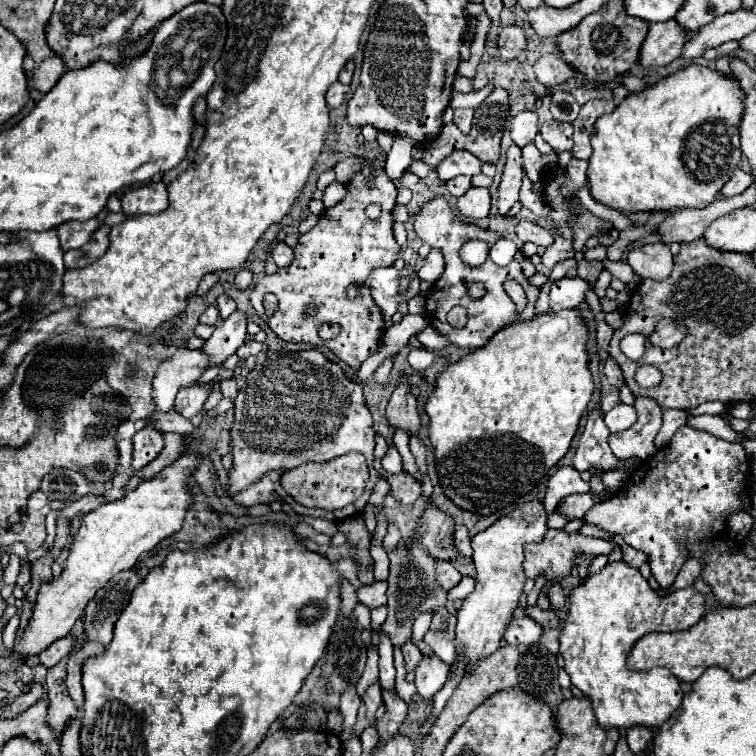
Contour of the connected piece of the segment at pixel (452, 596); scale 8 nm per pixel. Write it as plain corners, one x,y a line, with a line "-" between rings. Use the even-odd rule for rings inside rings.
463,577
456,587
448,591
447,599
452,602
456,599
465,599
474,587
475,581
472,577

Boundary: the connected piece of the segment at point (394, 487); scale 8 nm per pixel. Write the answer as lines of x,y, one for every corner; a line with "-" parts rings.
406,471
398,475
386,475
386,481
390,485
390,495
400,505
412,505
422,495
422,483
414,481
414,477

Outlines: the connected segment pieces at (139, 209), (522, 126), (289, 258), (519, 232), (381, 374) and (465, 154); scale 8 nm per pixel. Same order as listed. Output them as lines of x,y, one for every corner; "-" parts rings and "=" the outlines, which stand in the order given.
150,181
128,189
122,195
122,211
126,215
136,213
162,213
168,207
168,187
162,181
=
522,111
512,119
510,125
510,133
512,133
512,141
520,147
534,143
534,137
540,133
540,125
538,125
538,115
536,111
=
278,243
278,247
274,249
274,263
278,265
278,269
288,267
294,261
294,249
288,247
286,243
=
520,221
516,225
516,237
522,241
522,243
534,243
534,245
542,245
542,247
548,247
552,245
552,235
542,229
538,223
532,223
532,221
=
386,359
380,369
374,373
374,383
380,387
386,387
390,383
390,371
392,371
392,359
=
454,151
436,167
436,171
442,181
448,181
458,175
474,177
480,174
480,167
482,167
482,161
476,159
470,151

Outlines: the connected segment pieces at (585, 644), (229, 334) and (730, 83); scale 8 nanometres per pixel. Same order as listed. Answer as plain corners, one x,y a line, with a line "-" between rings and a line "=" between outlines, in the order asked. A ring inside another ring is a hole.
624,561
606,565
598,575
592,575
580,583
580,587
572,589
570,597
570,609
568,617
562,627
560,635
560,655
566,661
566,673
570,675
572,683
592,701
594,715
598,719
598,725
602,729
630,729
634,725
644,725
648,729
658,729
666,719
680,707
682,703
682,689
680,681
666,669
650,669
650,671
638,671
626,667
626,655
630,647
646,633
652,631
684,631
692,625
696,625
704,617
704,597
694,589
678,589
670,595
660,597
650,583
640,575
638,569
630,567
=
236,309
230,317
222,321
222,325
214,329
212,337
204,343
204,351
208,351
212,365
224,363
236,349
246,341
246,325
248,317
244,311
=
688,65
686,69
680,69
674,75
660,79
652,87
646,87
638,93
630,93
610,115
602,115
594,123
594,133
592,133
594,153
590,157
590,167
588,167
588,185
590,185
592,197
618,211
676,211
676,209
684,209
684,207
706,207
706,203
714,201
718,197
720,189
730,179
736,165
740,163
742,149
740,149
738,127
740,127
740,121
744,115
744,101
746,101
746,93
734,75
724,75
724,73
704,67
704,65

